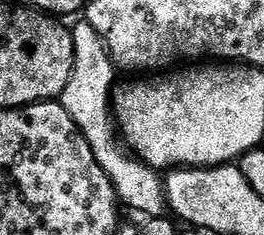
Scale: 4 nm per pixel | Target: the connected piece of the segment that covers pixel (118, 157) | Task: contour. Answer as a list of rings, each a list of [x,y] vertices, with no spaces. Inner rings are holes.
[[[84,19],[78,21],[78,25],[74,24],[71,29],[73,46],[75,47],[75,63],[71,71],[71,79],[67,79],[67,87],[63,87],[59,98],[61,106],[67,111],[67,115],[71,115],[71,119],[75,119],[83,139],[87,139],[87,147],[91,147],[91,155],[95,155],[95,163],[99,163],[99,167],[103,167],[107,179],[111,179],[113,189],[117,192],[118,202],[124,208],[126,205],[127,208],[134,209],[137,213],[142,213],[142,218],[145,219],[166,216],[167,202],[165,200],[165,182],[162,174],[150,167],[147,162],[140,161],[131,152],[129,146],[125,144],[119,132],[119,126],[113,111],[113,93],[111,88],[109,89],[111,62],[107,47],[103,43],[99,31],[95,31],[95,27],[91,27],[89,22]]]

